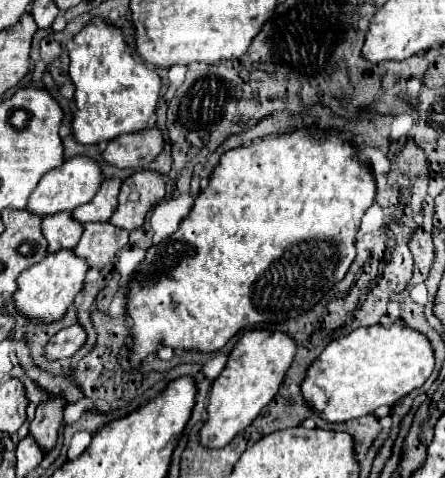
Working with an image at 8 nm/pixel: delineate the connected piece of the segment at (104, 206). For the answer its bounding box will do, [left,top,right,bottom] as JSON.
[71,179,121,225]

